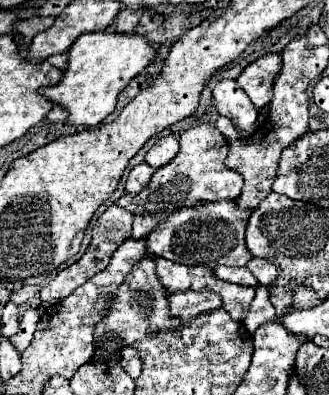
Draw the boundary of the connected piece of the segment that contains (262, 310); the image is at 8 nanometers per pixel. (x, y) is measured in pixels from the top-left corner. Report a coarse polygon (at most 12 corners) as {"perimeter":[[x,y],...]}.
{"perimeter":[[256,286],[244,326],[254,332],[260,324],[276,320],[268,286]]}

